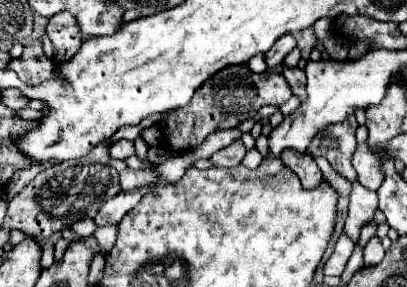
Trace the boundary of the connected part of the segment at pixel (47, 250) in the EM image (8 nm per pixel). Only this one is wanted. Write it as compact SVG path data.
M43 243L41 245L41 269L47 269L55 263L53 259L53 243Z

